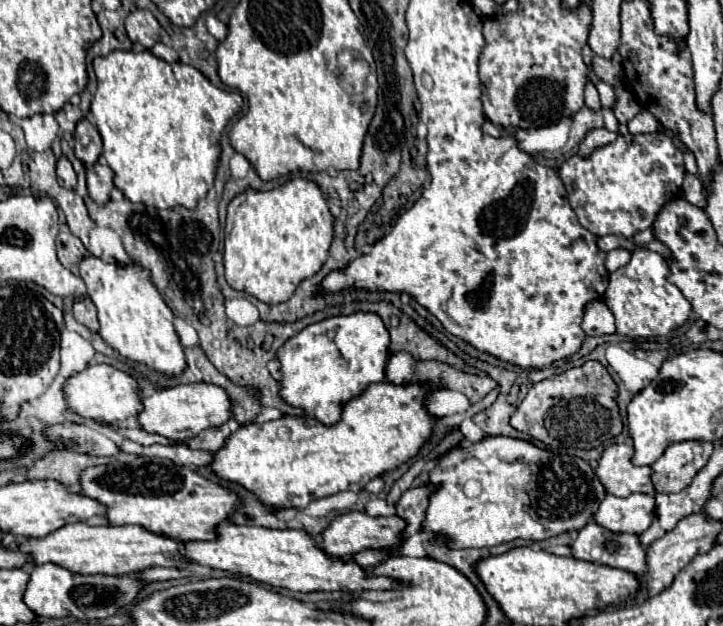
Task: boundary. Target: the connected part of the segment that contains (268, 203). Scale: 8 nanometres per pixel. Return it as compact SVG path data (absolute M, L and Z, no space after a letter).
M301 176L287 180L285 184L273 190L255 190L247 188L237 194L227 206L227 224L225 224L225 278L235 290L243 290L265 304L287 302L299 282L309 276L315 276L325 260L329 258L329 246L333 242L333 216L329 204L319 184Z

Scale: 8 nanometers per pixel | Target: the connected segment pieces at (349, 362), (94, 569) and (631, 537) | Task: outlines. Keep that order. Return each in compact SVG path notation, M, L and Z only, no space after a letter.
M353 312L347 316L331 316L305 326L297 336L289 338L277 358L281 362L281 396L287 404L303 408L309 416L335 424L341 408L351 398L363 394L369 384L385 380L391 336L383 320L373 312Z
M77 522L77 524L67 524L45 538L29 540L23 546L11 546L11 548L21 548L33 554L35 564L53 562L77 574L119 576L119 574L137 574L153 566L183 568L189 564L185 556L185 542L151 532L143 526L111 526L111 524L89 526L89 524Z
M589 522L577 534L571 548L579 560L621 568L637 576L647 572L647 552L637 534L613 534L597 522Z

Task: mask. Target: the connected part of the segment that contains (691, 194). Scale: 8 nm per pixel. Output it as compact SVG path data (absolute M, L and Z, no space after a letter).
M685 174L685 180L683 180L683 186L681 186L681 194L685 200L693 202L695 206L705 206L705 192L703 192L703 186L701 186L701 178L695 176L695 174Z

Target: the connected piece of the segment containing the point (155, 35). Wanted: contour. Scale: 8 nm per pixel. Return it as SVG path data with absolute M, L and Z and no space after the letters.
M149 10L131 12L125 20L125 28L127 28L127 34L129 34L131 42L139 42L147 50L151 50L151 46L159 40L161 26Z

